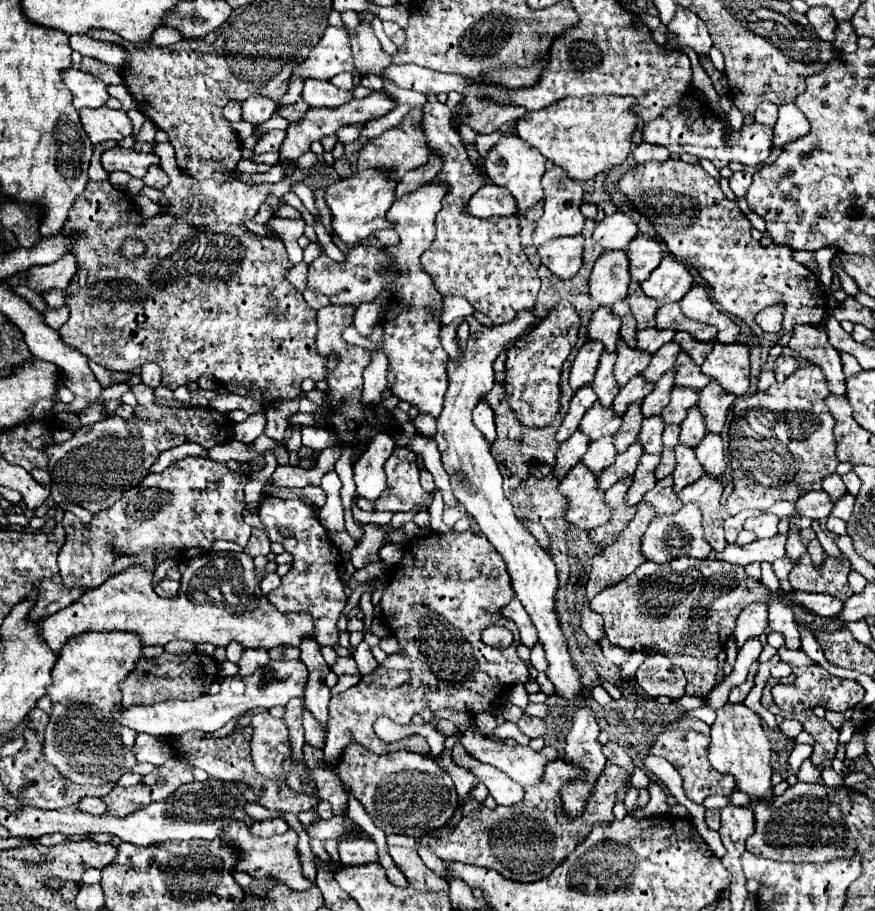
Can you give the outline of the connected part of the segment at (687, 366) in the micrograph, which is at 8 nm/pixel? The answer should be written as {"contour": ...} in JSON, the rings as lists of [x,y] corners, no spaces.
{"contour":[[[684,352],[678,356],[680,360],[676,362],[676,372],[674,372],[674,386],[680,388],[692,388],[692,390],[702,390],[710,378],[700,372],[700,366],[696,366]]]}

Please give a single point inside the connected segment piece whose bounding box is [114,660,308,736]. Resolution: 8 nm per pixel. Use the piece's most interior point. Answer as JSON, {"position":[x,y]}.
{"position":[276,684]}

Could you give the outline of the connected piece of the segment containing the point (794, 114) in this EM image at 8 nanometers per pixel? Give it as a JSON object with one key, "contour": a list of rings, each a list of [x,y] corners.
{"contour":[[[782,104],[778,122],[774,126],[772,144],[776,146],[776,144],[786,144],[786,142],[798,140],[804,134],[808,134],[808,130],[810,130],[810,124],[808,124],[806,116],[794,104]]]}

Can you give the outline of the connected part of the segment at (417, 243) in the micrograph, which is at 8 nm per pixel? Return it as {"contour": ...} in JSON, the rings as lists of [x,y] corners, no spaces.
{"contour":[[[428,182],[392,204],[386,216],[394,224],[400,244],[384,248],[366,244],[354,246],[346,254],[344,262],[334,262],[322,254],[308,268],[308,288],[326,294],[330,304],[358,306],[362,302],[374,302],[382,290],[388,290],[396,304],[408,308],[394,320],[383,322],[384,354],[390,362],[388,388],[400,400],[406,400],[412,406],[418,406],[420,412],[430,412],[434,416],[440,414],[444,392],[448,388],[448,354],[440,344],[440,308],[444,298],[436,290],[432,276],[420,268],[420,256],[434,240],[434,218],[444,194],[446,188],[442,184]]]}

